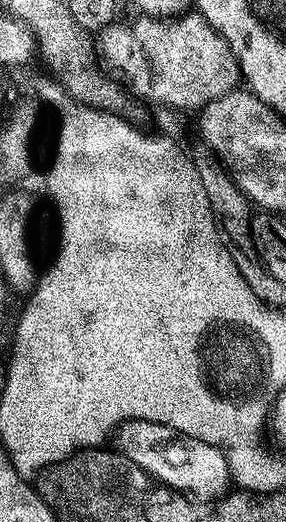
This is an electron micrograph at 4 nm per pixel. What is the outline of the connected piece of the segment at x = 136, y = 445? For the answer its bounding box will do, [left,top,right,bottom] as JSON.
[120,422,230,504]

